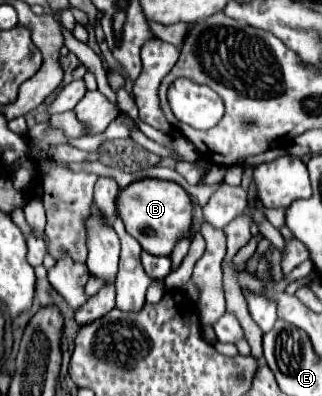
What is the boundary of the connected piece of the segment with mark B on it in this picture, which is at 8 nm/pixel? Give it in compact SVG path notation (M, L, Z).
M143 179L131 183L117 197L117 213L121 215L127 233L135 237L143 251L151 255L169 257L177 241L185 237L193 239L193 203L189 193L175 181Z

